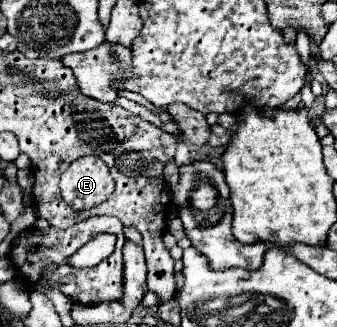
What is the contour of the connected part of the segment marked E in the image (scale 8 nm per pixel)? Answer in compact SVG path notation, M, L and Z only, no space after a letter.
M88 155L72 162L70 170L66 170L60 176L60 190L62 190L62 198L66 200L66 204L70 204L74 210L88 210L88 208L102 204L114 192L114 180L104 160L96 155Z

